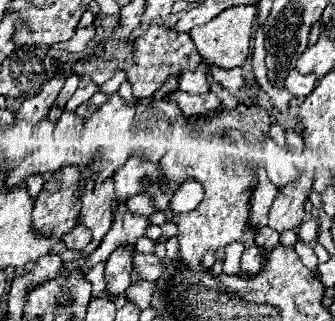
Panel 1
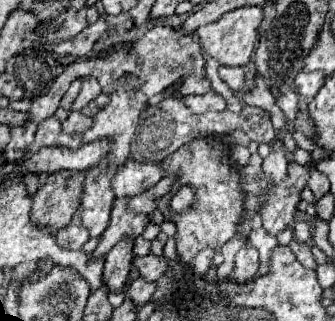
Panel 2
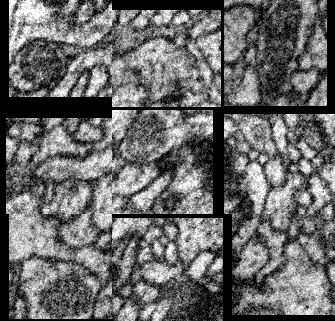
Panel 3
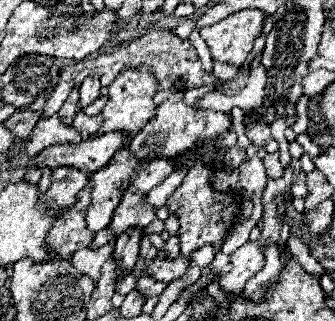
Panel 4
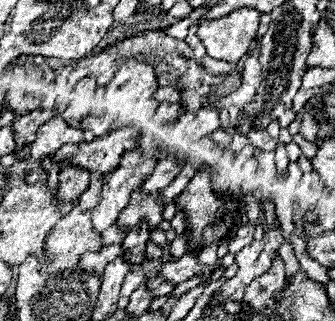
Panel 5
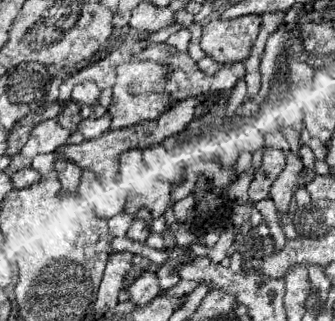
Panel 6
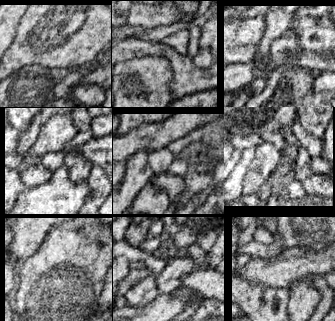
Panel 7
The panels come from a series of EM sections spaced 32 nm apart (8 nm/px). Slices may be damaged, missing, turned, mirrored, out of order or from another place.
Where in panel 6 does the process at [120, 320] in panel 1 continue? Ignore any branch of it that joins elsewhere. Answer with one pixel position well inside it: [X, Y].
[142, 291]

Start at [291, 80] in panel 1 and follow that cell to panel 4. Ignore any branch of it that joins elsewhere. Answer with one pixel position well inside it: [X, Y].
[316, 83]

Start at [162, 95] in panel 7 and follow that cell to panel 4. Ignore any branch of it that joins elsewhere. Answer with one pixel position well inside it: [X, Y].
[131, 105]

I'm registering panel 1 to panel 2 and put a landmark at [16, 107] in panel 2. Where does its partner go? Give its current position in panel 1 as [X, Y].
[12, 107]

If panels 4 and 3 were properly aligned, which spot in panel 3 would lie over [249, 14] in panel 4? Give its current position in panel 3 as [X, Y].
[241, 12]

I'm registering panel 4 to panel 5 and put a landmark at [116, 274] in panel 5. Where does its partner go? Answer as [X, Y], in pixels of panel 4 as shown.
[112, 272]

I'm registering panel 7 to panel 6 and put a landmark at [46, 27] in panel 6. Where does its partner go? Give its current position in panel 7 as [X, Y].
[49, 29]

